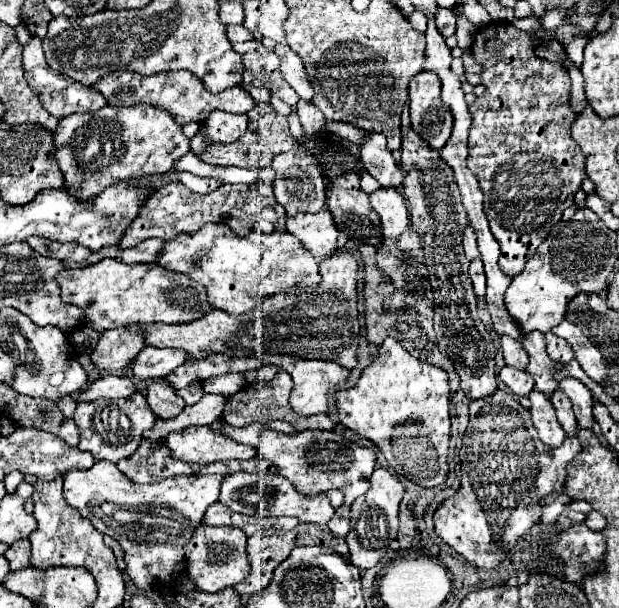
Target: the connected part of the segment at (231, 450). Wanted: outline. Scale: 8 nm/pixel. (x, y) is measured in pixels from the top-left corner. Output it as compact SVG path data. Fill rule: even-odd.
M189 426L181 432L173 432L165 438L165 444L175 458L189 462L195 468L199 468L199 464L231 458L249 460L257 454L253 446L245 446L229 436L211 432L207 426Z

